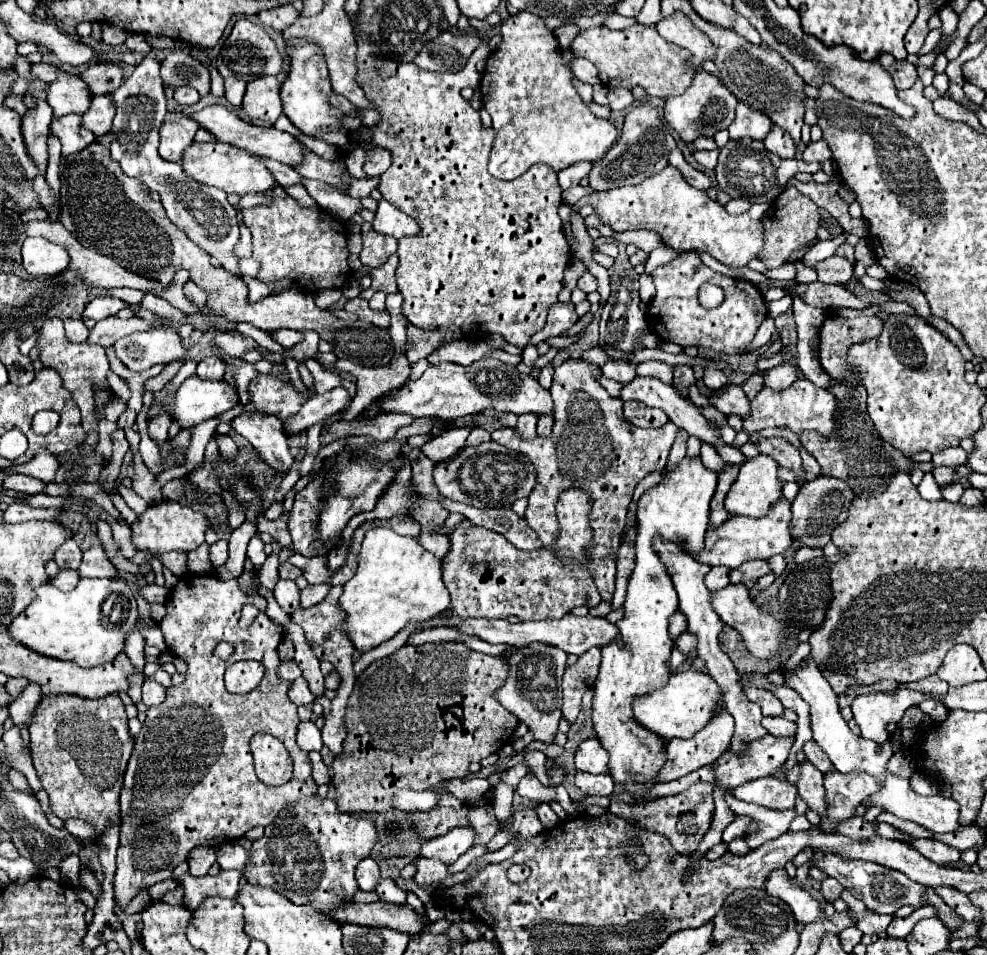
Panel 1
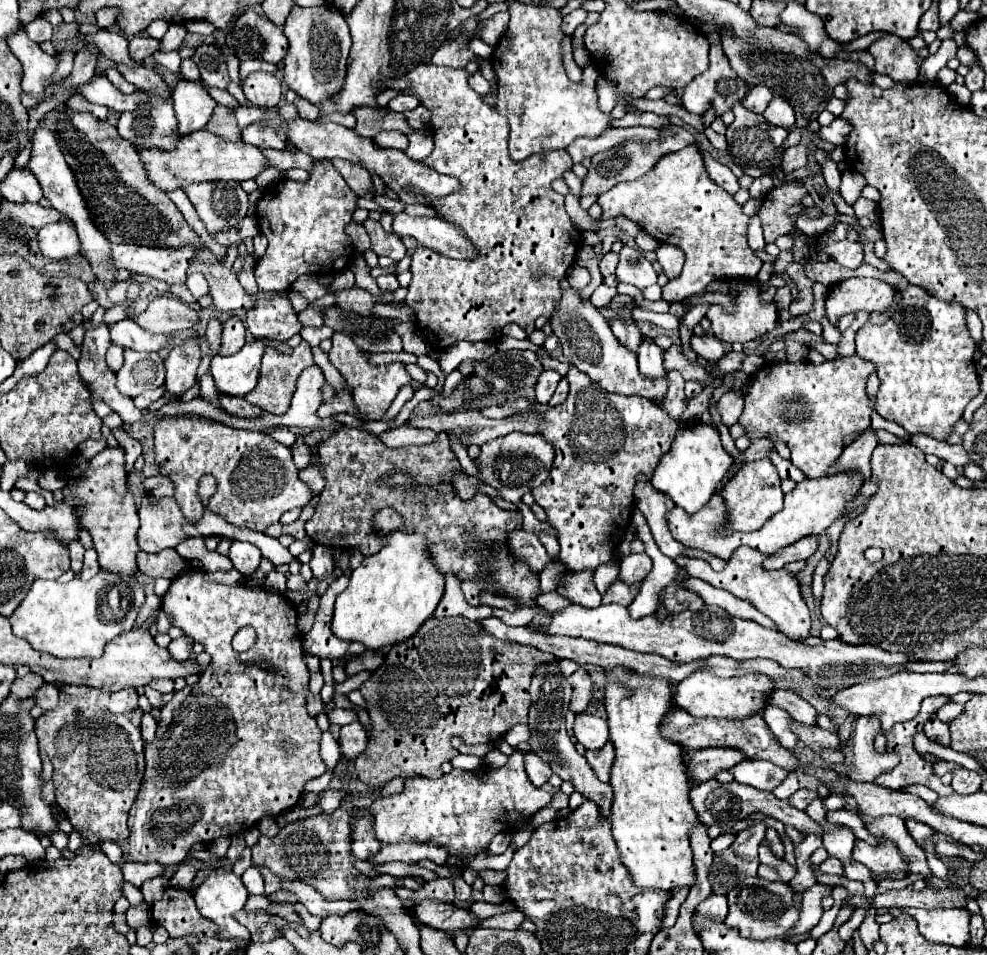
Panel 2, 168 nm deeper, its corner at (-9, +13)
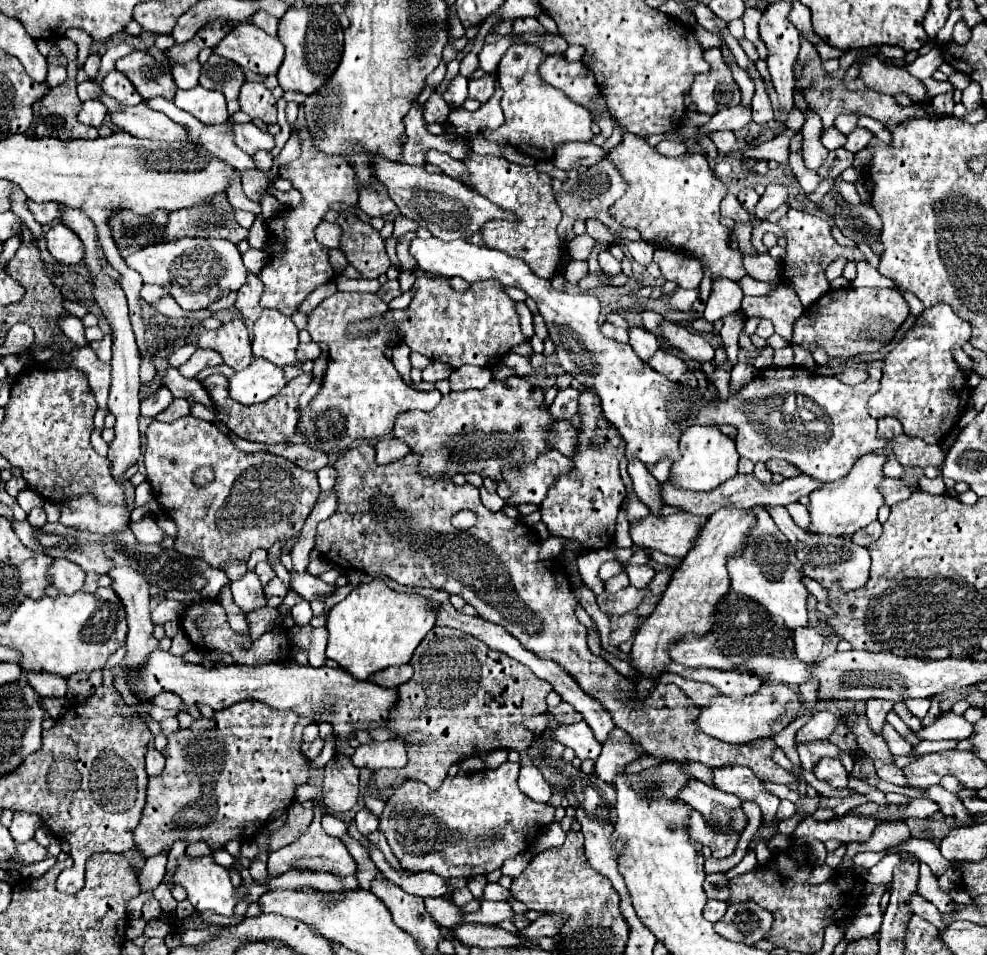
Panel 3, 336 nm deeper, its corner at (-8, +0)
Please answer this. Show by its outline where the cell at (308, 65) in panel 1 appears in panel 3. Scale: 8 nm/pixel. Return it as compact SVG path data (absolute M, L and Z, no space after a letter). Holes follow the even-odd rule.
M291 6L291 12L279 20L279 40L285 46L285 60L277 72L281 88L287 92L301 92L305 96L315 94L327 84L337 70L343 56L343 28L337 16L329 8L299 8Z

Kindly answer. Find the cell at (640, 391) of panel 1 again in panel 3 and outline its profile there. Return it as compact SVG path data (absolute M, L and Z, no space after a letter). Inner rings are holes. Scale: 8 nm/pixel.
M629 328L629 338L631 338L629 340L631 348L635 350L635 354L643 362L647 362L659 350L659 340L651 332L647 332L643 328Z

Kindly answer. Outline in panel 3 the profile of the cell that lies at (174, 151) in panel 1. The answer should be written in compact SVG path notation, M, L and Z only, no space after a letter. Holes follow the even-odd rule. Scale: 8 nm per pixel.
M195 86L191 90L177 90L173 102L193 114L203 124L221 124L227 122L229 112L225 106L225 96L215 90L207 90L203 86Z

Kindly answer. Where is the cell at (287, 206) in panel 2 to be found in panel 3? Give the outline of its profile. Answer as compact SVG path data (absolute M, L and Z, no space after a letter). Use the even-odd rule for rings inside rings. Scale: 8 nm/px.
M301 128L299 134L303 136L301 156L281 166L279 174L293 182L293 188L301 192L303 202L299 206L281 210L277 216L265 220L271 232L271 240L281 244L283 250L273 254L271 262L259 274L261 282L265 284L265 292L259 300L261 308L279 308L281 312L287 312L287 316L299 308L299 304L305 300L305 296L313 288L335 278L335 272L329 264L329 248L315 240L315 228L319 226L319 222L325 220L325 214L329 212L331 204L335 202L357 204L355 170L347 162L343 162L339 156L323 154L313 144L311 134L305 128Z

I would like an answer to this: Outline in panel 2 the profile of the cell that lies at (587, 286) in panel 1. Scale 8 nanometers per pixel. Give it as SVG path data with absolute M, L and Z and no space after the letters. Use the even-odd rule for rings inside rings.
M608 251L608 253L604 253L604 255L602 255L602 261L600 261L600 271L602 271L602 275L604 275L604 277L612 275L612 273L616 271L616 265L618 265L618 255L616 255L616 253Z

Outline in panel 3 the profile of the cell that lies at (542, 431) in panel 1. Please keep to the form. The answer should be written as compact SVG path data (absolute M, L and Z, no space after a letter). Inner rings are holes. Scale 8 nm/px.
M565 388L559 390L555 402L551 404L551 416L553 420L569 420L577 414L577 400L579 400L579 390L575 388Z

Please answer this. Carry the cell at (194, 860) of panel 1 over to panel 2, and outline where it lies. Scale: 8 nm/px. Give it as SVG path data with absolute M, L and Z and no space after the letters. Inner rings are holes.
M180 865L178 871L170 877L170 883L180 887L180 889L188 889L192 891L192 881L196 877L196 869L192 865Z

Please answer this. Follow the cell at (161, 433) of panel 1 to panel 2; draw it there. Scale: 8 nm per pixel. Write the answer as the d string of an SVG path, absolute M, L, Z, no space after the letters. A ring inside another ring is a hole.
M190 337L174 347L166 359L166 389L184 395L196 383L196 369L202 359L200 337Z

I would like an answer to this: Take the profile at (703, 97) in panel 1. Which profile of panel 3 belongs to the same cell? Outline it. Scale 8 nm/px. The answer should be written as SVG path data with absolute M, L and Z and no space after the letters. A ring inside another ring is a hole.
M707 48L705 60L711 64L711 70L709 74L699 74L695 78L689 96L697 112L713 116L723 108L737 106L741 100L741 92L731 76L731 70L723 62L719 48Z

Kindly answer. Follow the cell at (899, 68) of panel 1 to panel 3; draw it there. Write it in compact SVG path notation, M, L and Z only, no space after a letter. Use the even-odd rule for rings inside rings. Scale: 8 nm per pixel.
M867 56L859 68L859 78L879 94L905 92L913 102L925 100L925 86L903 68L889 68L877 56Z

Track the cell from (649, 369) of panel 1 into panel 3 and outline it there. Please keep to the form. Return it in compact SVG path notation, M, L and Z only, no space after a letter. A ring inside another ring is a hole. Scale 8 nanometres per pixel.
M661 458L659 462L655 462L655 464L649 466L649 472L659 480L659 484L663 484L667 480L667 476L669 476L669 468L671 468L669 458Z

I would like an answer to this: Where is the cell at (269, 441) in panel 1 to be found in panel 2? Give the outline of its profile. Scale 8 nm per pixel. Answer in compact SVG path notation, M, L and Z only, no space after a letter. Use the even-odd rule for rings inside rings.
M218 395L218 401L220 401L222 409L226 409L228 413L238 415L238 417L254 419L254 417L262 415L262 409L250 405L246 399L232 399L232 395Z

